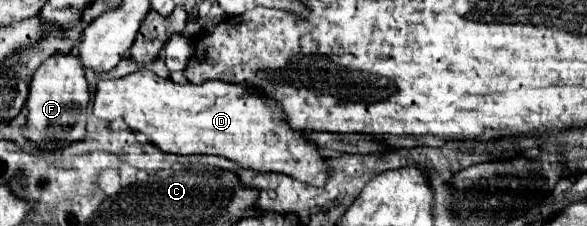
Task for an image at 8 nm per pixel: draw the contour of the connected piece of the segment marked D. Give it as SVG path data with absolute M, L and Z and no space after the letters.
M141 69L123 79L99 81L93 115L105 121L115 121L115 119L125 121L129 129L143 133L155 147L159 147L165 153L219 155L239 163L243 169L253 169L263 173L279 171L313 187L323 187L329 179L329 167L325 163L325 157L321 157L319 147L311 139L307 139L303 131L289 127L289 123L285 121L285 113L277 103L271 101L269 105L261 93L255 93L249 87L239 83L207 81L203 85L193 85L193 83L179 85L171 79L161 79L155 73Z

